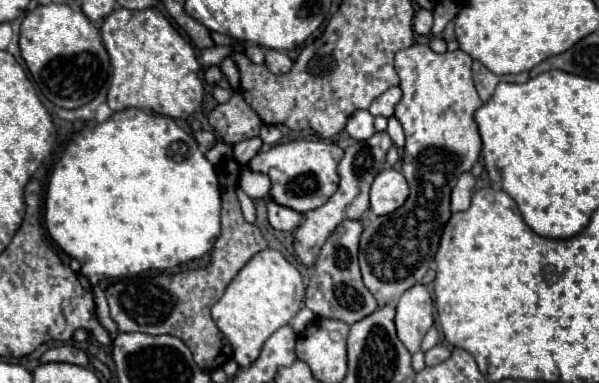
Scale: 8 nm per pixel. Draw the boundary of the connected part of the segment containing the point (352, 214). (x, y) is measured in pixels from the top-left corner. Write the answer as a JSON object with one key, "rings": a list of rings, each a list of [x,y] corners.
{"rings":[[[375,132],[369,140],[353,142],[345,148],[345,154],[337,166],[337,174],[341,178],[337,192],[319,208],[309,210],[303,214],[303,222],[293,230],[293,248],[297,258],[305,268],[311,268],[317,262],[321,246],[327,242],[327,238],[335,232],[335,228],[345,220],[357,220],[363,222],[369,216],[369,186],[377,172],[383,170],[387,150],[391,146],[391,138],[385,132]]]}

